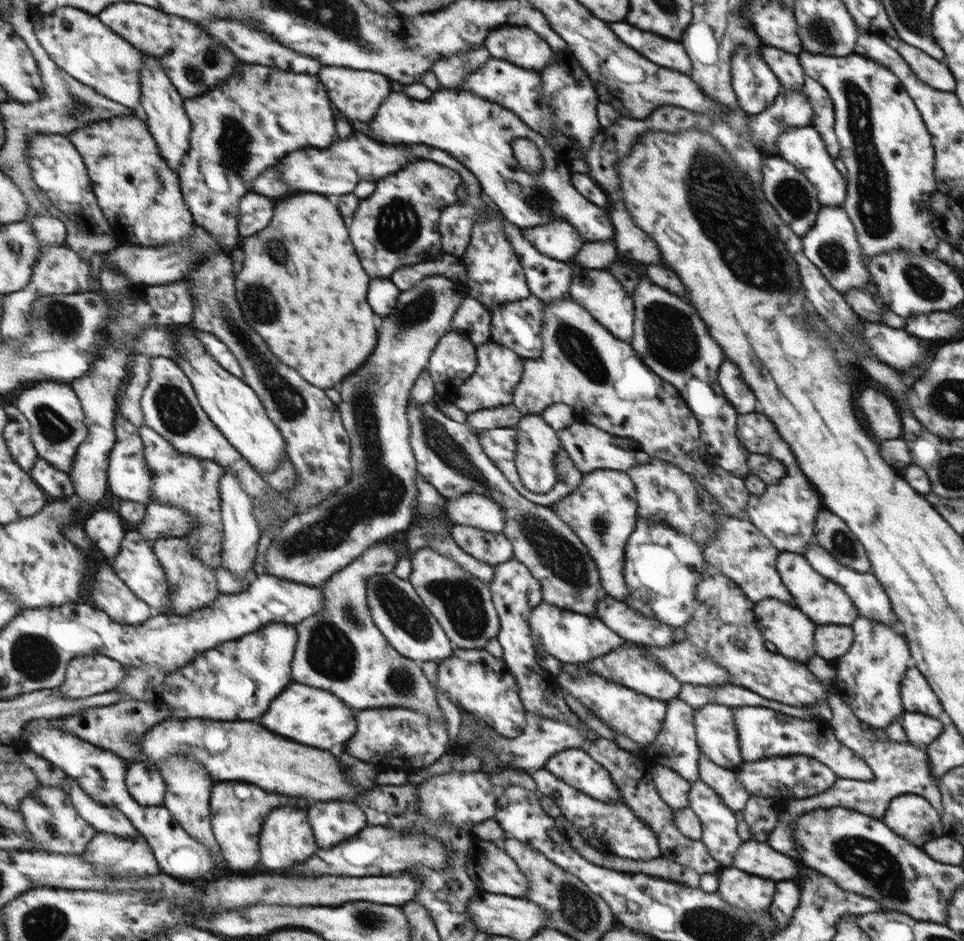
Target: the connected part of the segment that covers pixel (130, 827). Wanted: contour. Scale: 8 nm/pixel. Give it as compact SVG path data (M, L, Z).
M69 776L65 780L64 790L70 793L75 803L75 808L79 813L99 832L110 832L123 836L124 838L136 838L139 836L139 830L136 825L115 806L107 806L98 802L93 796L90 796L80 782Z

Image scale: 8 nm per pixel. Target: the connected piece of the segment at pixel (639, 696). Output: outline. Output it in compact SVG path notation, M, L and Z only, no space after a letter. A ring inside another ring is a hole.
M562 664L560 673L557 675L557 684L559 688L566 688L566 692L580 700L611 730L627 736L639 744L640 748L655 742L663 730L667 717L666 701L646 696L644 693L636 692L635 689L628 688L623 684L612 682L591 672L588 666Z

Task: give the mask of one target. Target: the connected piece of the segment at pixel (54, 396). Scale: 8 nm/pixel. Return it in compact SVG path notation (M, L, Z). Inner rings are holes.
M50 380L37 381L23 388L17 398L16 404L28 420L31 420L32 437L39 450L39 456L52 462L56 468L72 474L76 468L80 446L91 436L87 412L73 384Z

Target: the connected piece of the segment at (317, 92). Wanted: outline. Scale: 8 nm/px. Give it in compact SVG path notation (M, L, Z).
M241 64L228 83L202 97L187 99L186 107L195 127L190 150L181 168L183 193L198 226L204 227L212 236L217 236L222 246L231 252L241 248L244 242L239 217L241 204L243 198L252 192L255 180L270 167L276 167L286 155L310 147L330 148L339 136L340 113L321 78L274 66Z

